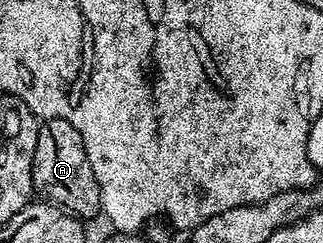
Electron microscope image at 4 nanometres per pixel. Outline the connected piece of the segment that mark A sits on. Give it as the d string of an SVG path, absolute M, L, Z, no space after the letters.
M44 118L38 124L35 151L33 152L32 192L48 204L58 205L66 213L78 219L98 216L101 207L101 192L95 171L87 159L83 139L67 119Z

